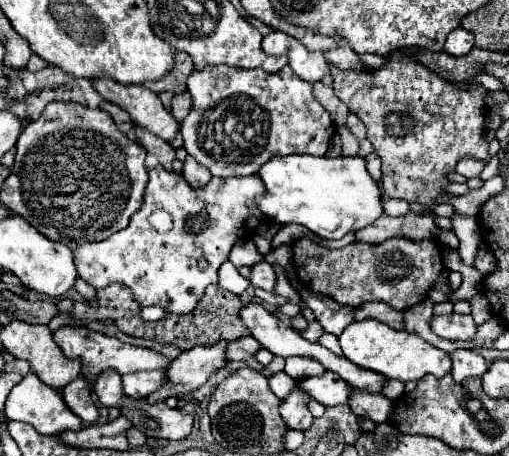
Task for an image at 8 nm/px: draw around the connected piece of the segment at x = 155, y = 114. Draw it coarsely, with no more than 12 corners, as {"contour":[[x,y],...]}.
{"contour":[[109,76],[89,82],[107,102],[129,112],[137,126],[167,142],[179,122],[149,88]]}

